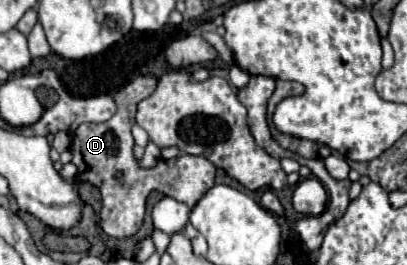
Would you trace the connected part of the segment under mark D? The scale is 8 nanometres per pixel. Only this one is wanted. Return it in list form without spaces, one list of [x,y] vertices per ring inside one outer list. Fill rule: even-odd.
[[[137,76],[123,90],[113,94],[117,98],[117,112],[111,120],[101,124],[81,124],[73,132],[71,154],[73,164],[77,166],[77,180],[89,182],[101,192],[101,212],[99,228],[111,238],[129,238],[133,236],[145,216],[145,200],[149,192],[159,190],[165,196],[171,196],[189,208],[193,208],[199,198],[215,184],[215,166],[205,156],[179,154],[171,160],[159,160],[153,168],[143,168],[133,156],[133,136],[131,126],[135,118],[135,98],[147,98],[155,90],[157,80],[153,76]],[[133,102],[133,104],[131,104]],[[123,172],[123,180],[115,180],[115,174]]]

